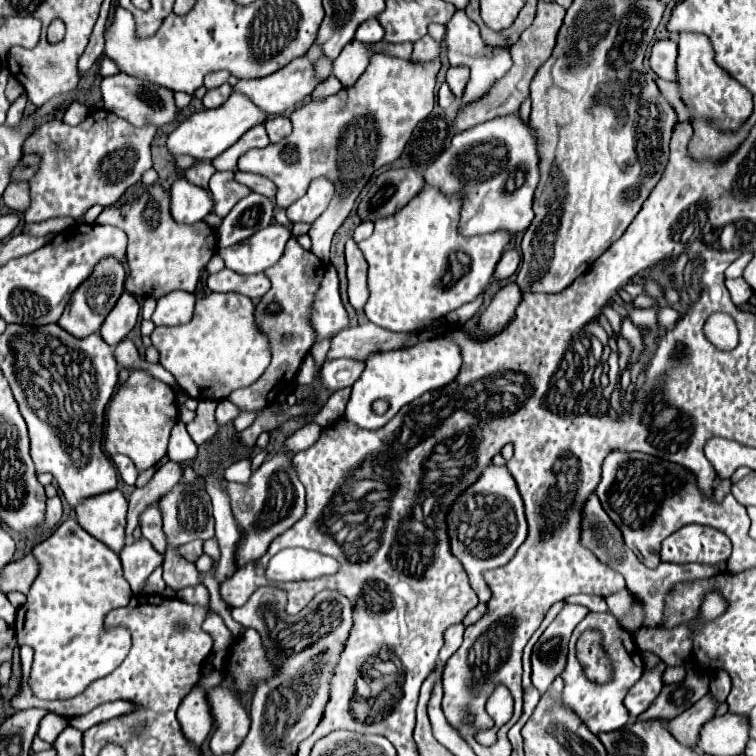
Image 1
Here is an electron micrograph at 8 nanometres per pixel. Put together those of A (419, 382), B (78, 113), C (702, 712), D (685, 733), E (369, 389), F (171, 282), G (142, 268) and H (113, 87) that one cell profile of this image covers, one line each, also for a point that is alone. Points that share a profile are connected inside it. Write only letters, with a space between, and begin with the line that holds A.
A E
B
C D
F G
H

